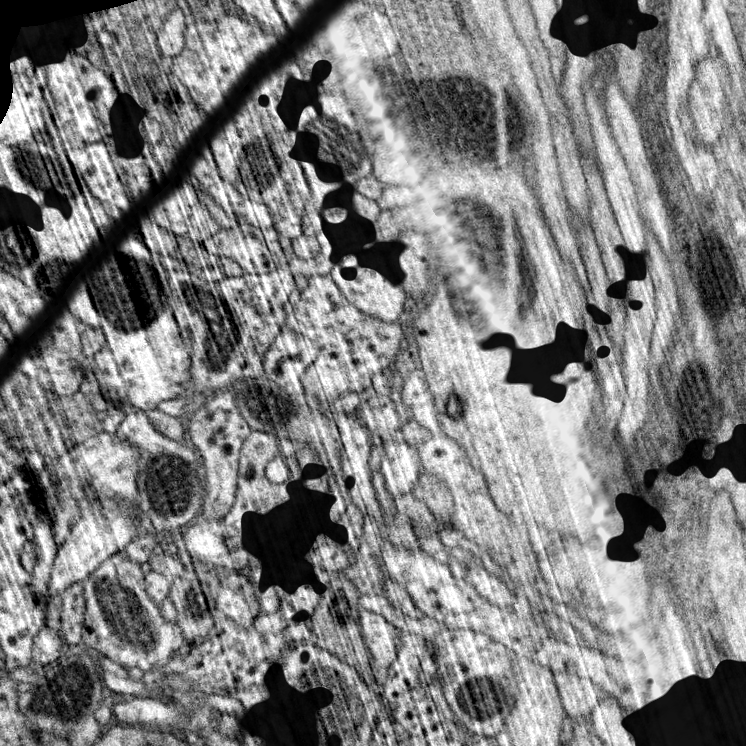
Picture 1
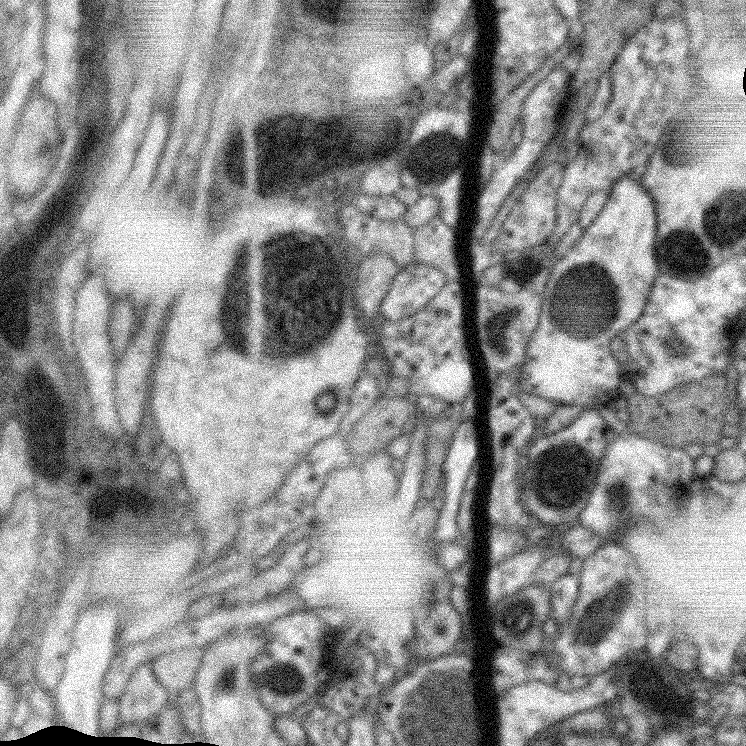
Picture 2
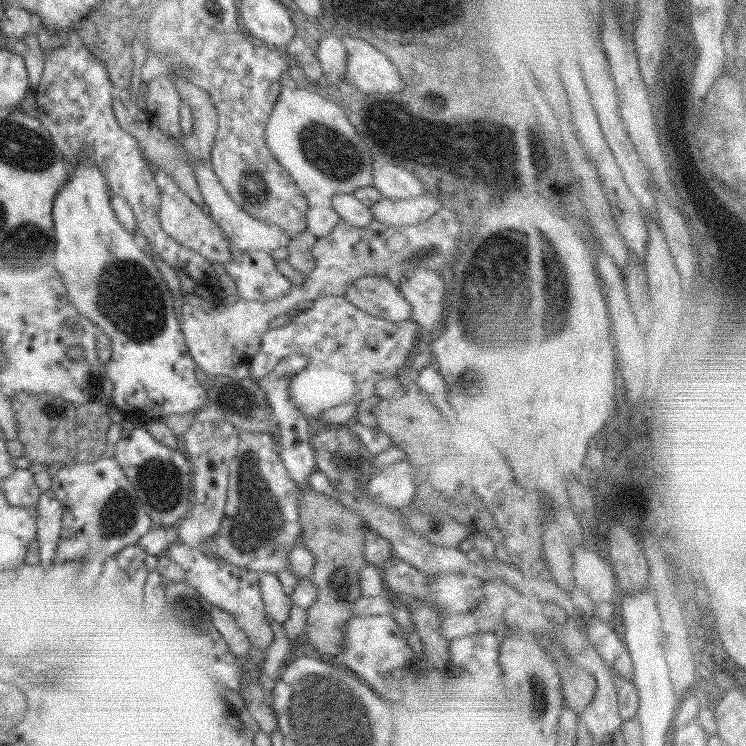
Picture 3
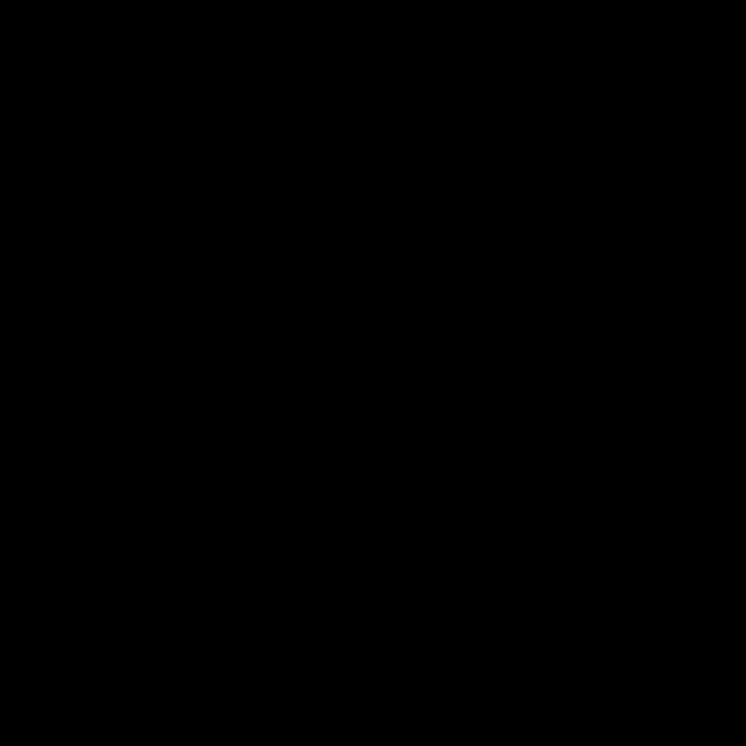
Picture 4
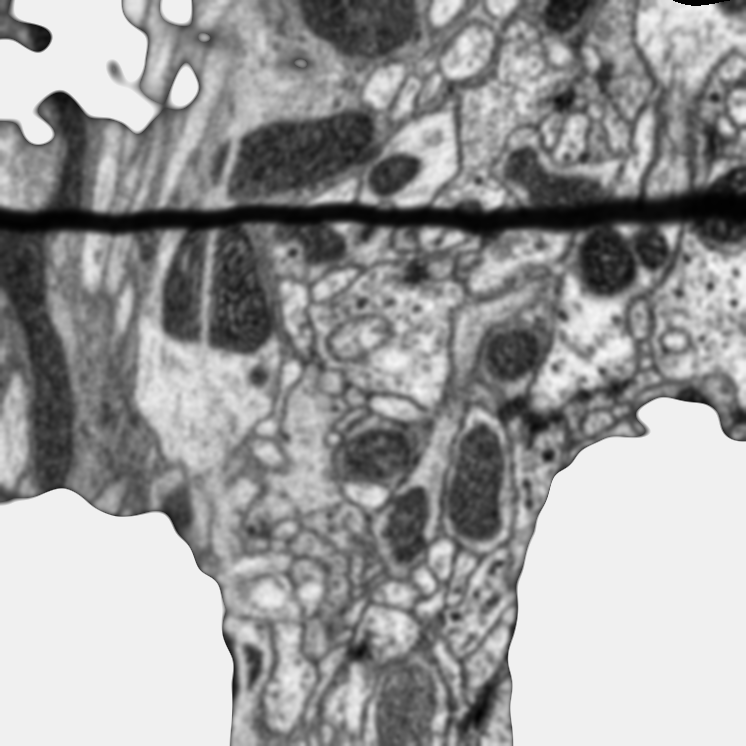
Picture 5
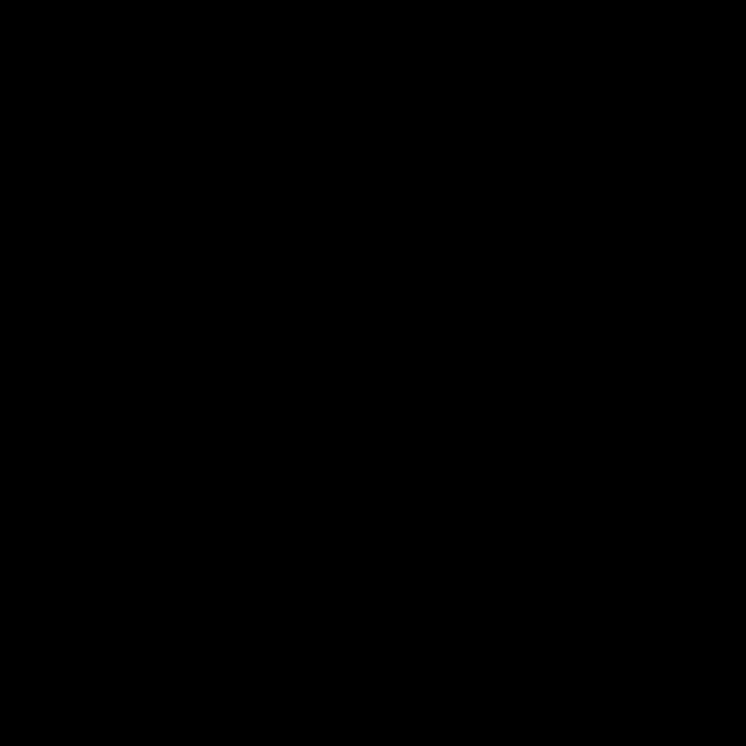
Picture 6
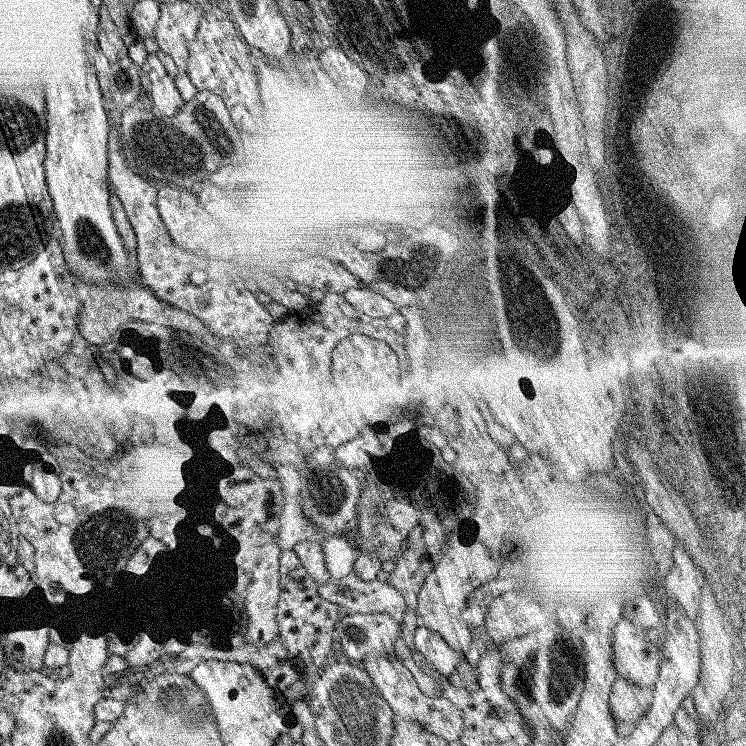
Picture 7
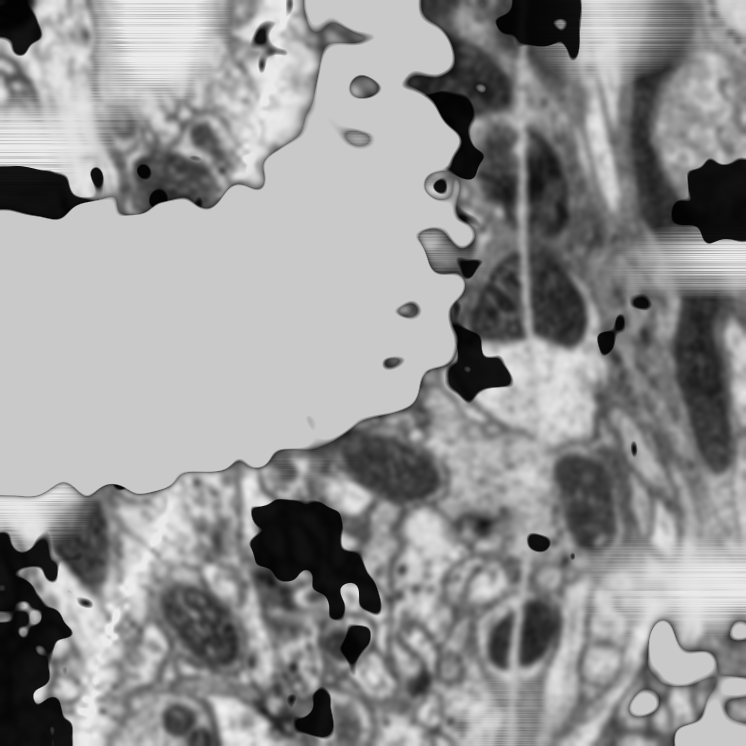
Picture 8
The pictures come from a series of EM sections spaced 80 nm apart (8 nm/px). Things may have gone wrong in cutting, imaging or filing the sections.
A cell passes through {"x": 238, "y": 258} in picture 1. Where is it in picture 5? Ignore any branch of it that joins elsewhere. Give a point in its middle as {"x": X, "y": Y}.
{"x": 436, "y": 232}

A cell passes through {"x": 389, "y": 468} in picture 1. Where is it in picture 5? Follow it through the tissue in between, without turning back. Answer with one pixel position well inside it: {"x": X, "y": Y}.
{"x": 370, "y": 496}

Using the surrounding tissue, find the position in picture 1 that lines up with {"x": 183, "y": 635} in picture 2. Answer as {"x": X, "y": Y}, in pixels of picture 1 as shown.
{"x": 577, "y": 659}

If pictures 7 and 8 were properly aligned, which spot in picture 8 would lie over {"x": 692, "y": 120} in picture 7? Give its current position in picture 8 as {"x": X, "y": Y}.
{"x": 707, "y": 120}

